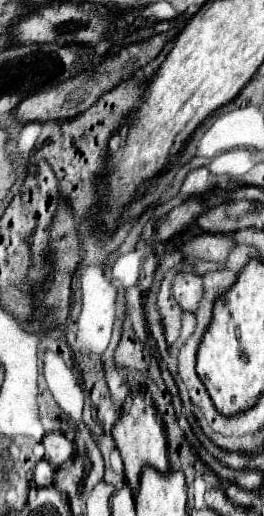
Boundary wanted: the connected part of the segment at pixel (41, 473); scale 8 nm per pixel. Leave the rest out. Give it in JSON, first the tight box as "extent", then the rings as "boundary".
{"extent":[34,461,54,487],"boundary":[[[40,461],[34,469],[34,483],[38,487],[50,487],[52,485],[52,475],[54,475],[54,467],[48,461]]]}

